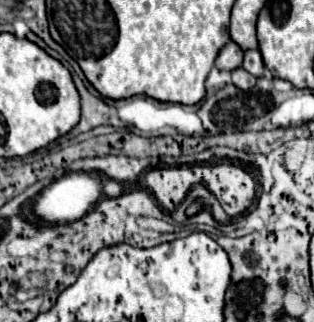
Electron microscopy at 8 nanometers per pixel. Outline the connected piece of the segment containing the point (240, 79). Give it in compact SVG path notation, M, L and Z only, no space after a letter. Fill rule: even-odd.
M236 68L236 70L232 70L232 82L234 82L236 88L246 92L256 84L256 78L250 72L246 72L244 68Z

